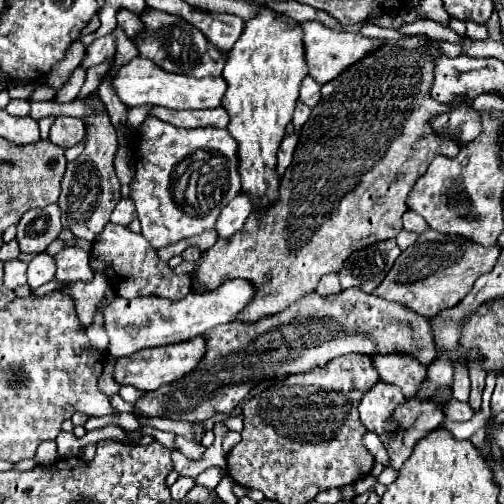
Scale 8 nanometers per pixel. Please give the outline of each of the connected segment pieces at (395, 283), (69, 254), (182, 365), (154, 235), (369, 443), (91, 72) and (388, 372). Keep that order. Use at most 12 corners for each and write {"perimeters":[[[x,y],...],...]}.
{"perimeters":[[[429,228],[375,292],[425,318],[493,270],[483,248]],[[79,248],[57,254],[57,280],[91,282],[89,254]],[[207,342],[145,348],[115,362],[115,380],[143,392],[187,376]],[[149,116],[131,200],[153,248],[211,230],[241,192],[227,130]],[[365,432],[363,446],[381,460],[387,458],[387,452],[375,432]],[[113,58],[87,69],[77,98],[95,92],[109,71]],[[393,352],[371,360],[383,382],[405,396],[425,380],[425,366],[413,356]]]}

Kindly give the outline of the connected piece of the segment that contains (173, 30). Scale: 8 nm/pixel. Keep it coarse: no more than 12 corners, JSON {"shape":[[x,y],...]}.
{"shape":[[145,8],[141,58],[193,78],[227,56],[181,16]]}

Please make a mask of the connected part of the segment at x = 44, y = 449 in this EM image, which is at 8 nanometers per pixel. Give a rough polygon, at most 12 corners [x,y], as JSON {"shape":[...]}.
{"shape":[[43,442],[35,452],[35,462],[49,466],[57,462],[55,442]]}

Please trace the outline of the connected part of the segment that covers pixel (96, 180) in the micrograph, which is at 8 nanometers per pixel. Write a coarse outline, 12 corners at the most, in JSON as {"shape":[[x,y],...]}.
{"shape":[[107,114],[85,120],[87,146],[67,164],[61,222],[93,242],[121,200]]}

